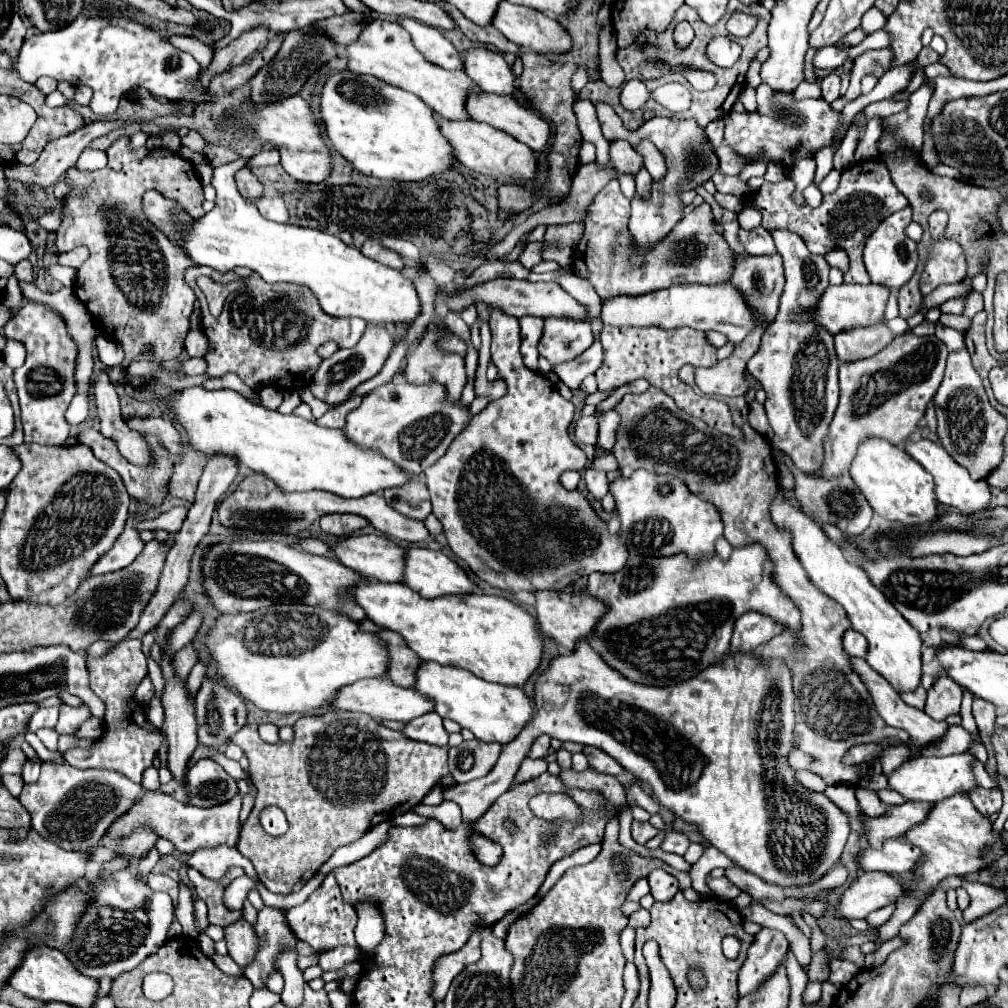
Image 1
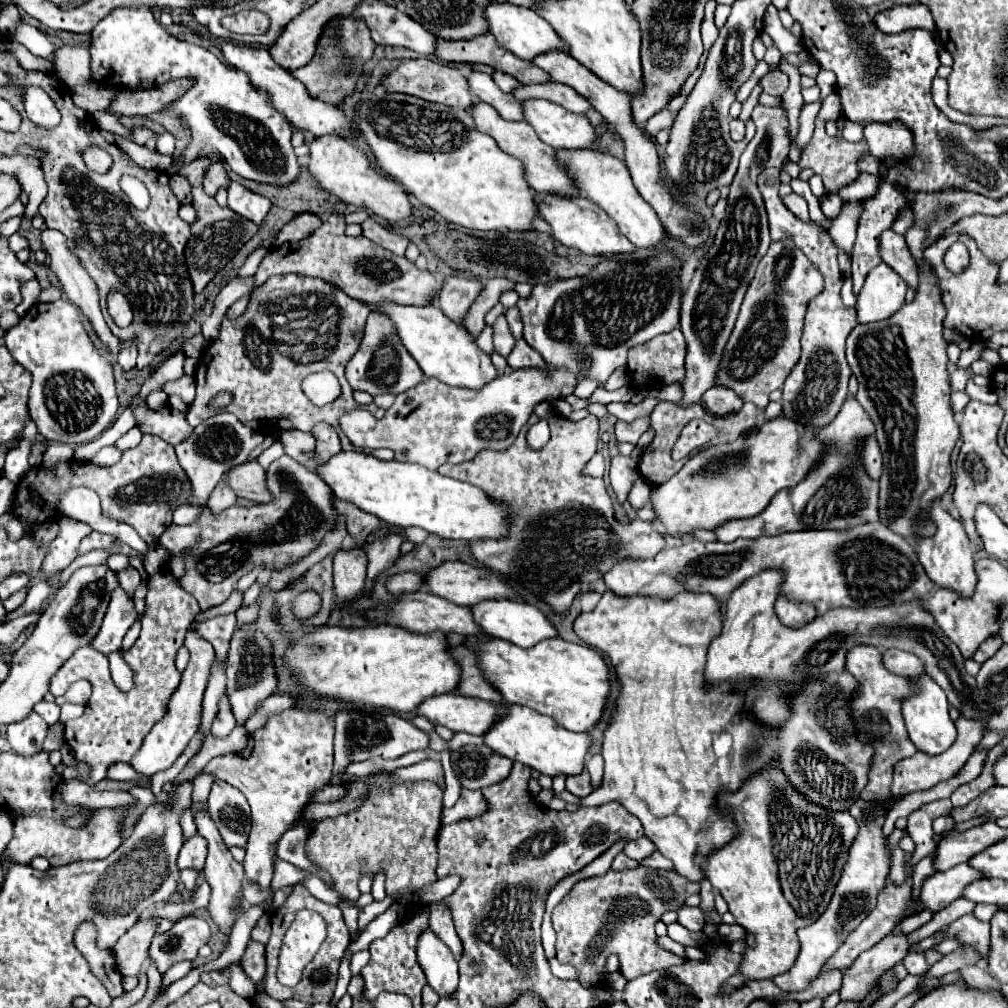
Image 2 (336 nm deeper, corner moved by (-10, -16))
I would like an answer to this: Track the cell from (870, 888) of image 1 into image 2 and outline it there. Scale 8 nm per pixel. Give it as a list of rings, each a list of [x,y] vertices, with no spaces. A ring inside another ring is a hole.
[[[958,864],[956,868],[950,868],[946,872],[936,872],[934,876],[924,880],[920,900],[924,908],[930,908],[932,912],[938,912],[946,908],[950,902],[958,900],[966,888],[966,884],[972,884],[976,880],[982,880],[984,874],[970,864]]]

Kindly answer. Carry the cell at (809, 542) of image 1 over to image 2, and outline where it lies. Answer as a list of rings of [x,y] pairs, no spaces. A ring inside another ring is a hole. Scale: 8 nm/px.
[[[922,676],[914,682],[918,686],[918,694],[914,694],[914,696],[910,696],[902,702],[902,714],[904,714],[904,720],[906,720],[910,740],[918,748],[918,752],[924,752],[924,754],[930,754],[930,756],[942,754],[956,740],[956,726],[954,726],[952,718],[948,716],[946,694],[942,692],[942,688],[938,688],[938,684],[934,684],[934,680],[930,676]]]

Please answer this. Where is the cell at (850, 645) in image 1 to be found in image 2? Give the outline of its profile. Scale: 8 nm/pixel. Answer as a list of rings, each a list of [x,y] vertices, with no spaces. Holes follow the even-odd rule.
[[[886,650],[884,652],[884,664],[890,672],[898,674],[898,676],[906,676],[906,678],[918,678],[926,674],[924,662],[904,650]]]

